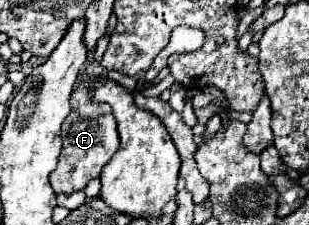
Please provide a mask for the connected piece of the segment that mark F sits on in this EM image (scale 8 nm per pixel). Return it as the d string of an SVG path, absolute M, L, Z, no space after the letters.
M96 80L82 82L72 92L72 112L62 124L62 142L64 142L62 154L58 158L56 170L50 174L50 184L56 194L60 194L60 192L72 194L76 190L84 190L88 180L100 176L102 168L110 162L110 158L114 156L114 152L120 146L112 108L108 104L92 102L92 98L90 98L94 84L96 84Z

